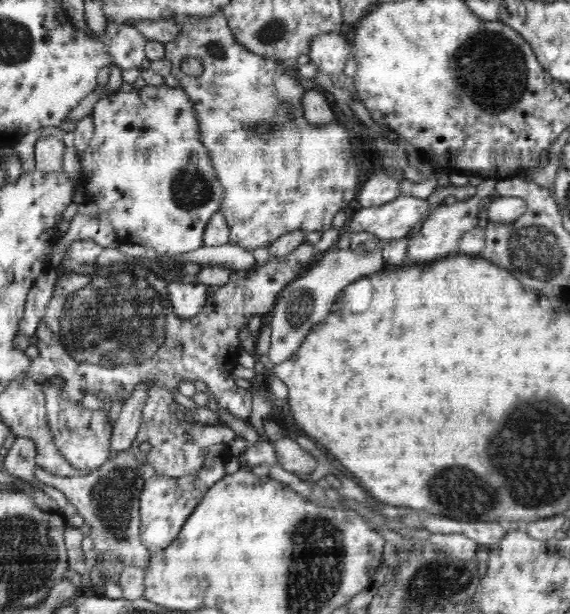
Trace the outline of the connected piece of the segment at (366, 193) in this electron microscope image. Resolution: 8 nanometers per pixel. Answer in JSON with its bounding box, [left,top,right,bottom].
[355,169,401,208]

